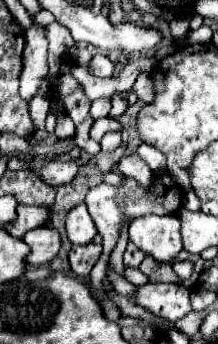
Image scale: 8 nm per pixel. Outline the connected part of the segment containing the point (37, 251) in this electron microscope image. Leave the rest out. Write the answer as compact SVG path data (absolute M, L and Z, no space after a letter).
M43 225L43 227L37 227L29 233L25 233L23 241L31 247L29 265L33 265L33 267L41 267L41 265L51 263L61 249L59 231L53 225Z

